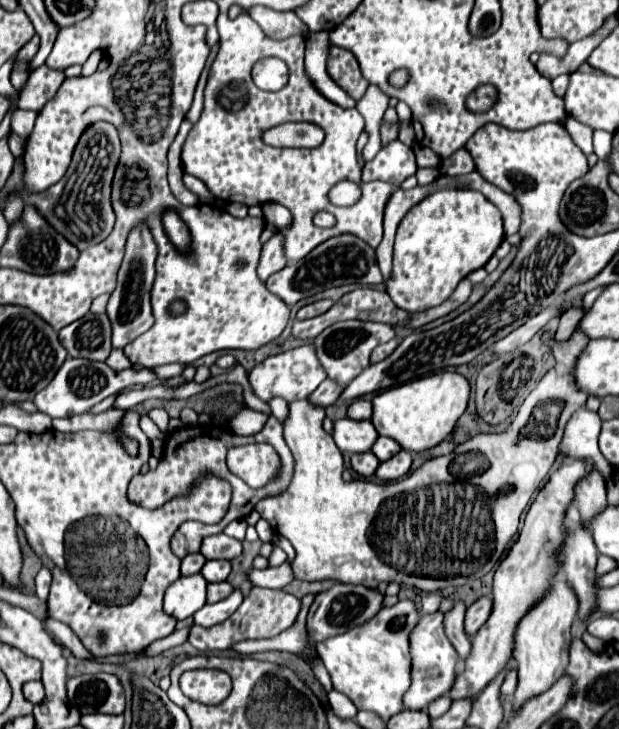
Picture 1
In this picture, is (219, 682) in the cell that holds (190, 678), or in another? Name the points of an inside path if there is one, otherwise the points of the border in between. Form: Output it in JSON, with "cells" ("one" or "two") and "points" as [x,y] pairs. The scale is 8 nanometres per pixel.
{"cells":"one","points":[[198,673]]}

